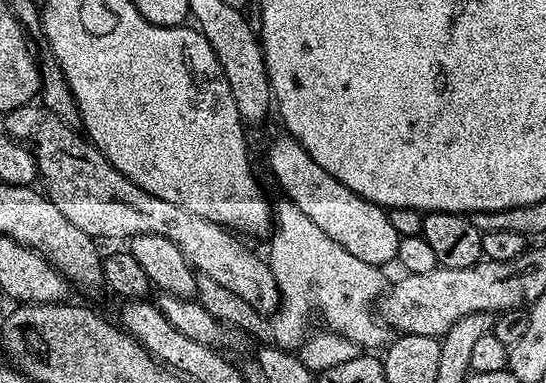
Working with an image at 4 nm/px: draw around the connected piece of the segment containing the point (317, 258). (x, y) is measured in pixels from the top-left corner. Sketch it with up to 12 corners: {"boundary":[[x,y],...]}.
{"boundary":[[275,204],[267,263],[280,311],[360,346],[382,328],[384,271]]}

